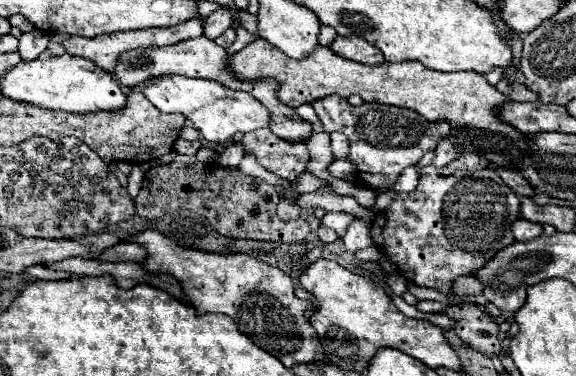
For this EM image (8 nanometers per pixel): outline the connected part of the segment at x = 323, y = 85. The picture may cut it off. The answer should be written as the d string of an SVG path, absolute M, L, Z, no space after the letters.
M259 36L241 52L231 54L227 58L227 66L233 72L233 76L243 82L257 82L267 78L277 80L277 98L287 106L301 106L305 102L313 102L329 94L337 94L343 98L359 94L365 102L381 102L415 110L427 122L447 120L453 128L457 126L457 144L463 150L479 154L493 168L509 168L521 172L519 164L521 158L525 158L529 138L499 118L499 110L507 102L507 98L495 86L491 86L479 72L469 70L441 74L417 62L385 62L381 66L365 66L337 56L333 50L323 46L319 46L317 52L309 56L309 60L293 60Z

